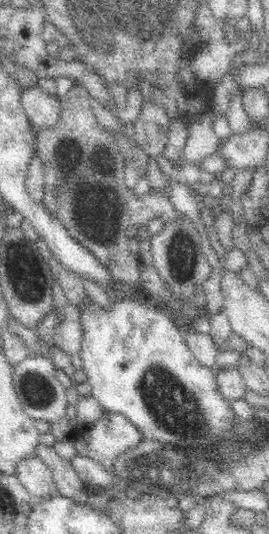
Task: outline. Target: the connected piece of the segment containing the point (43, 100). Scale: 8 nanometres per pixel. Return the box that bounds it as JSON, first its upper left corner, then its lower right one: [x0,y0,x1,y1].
[21,85,61,131]

